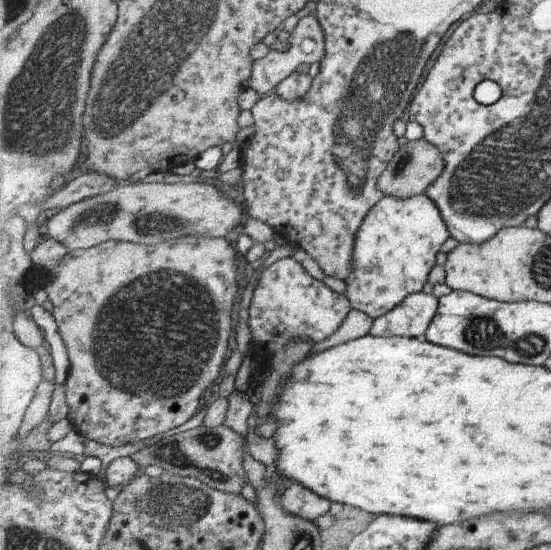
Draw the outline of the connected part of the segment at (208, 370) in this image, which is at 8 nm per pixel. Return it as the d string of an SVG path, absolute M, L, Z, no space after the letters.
M184 236L159 245L132 244L127 242L106 242L89 249L69 251L66 258L50 270L50 280L44 288L53 305L53 315L58 321L62 340L65 342L70 358L69 375L66 379L67 405L74 430L82 437L93 439L110 446L122 446L168 430L178 428L188 422L198 412L204 392L209 390L222 375L222 366L228 354L228 342L234 336L236 320L232 319L236 296L241 294L238 288L238 252L227 239L196 238Z

